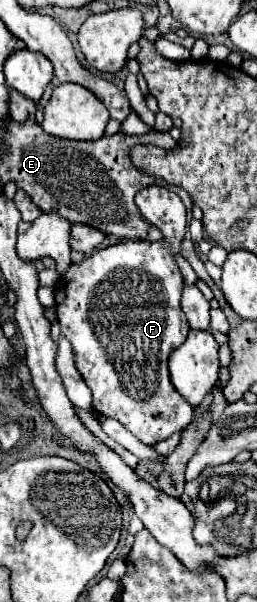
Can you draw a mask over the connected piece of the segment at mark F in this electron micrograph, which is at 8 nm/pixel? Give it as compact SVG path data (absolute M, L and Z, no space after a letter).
M150 185L150 187L144 187L140 193L137 193L135 197L135 203L139 207L140 212L149 223L157 227L164 235L162 241L124 241L124 243L118 243L118 245L110 245L106 249L100 249L92 255L88 255L82 263L78 265L70 265L68 273L60 277L58 285L54 287L54 295L56 295L56 315L58 315L58 323L60 323L60 329L62 329L62 335L70 341L72 349L74 349L74 361L76 361L76 369L80 371L84 383L88 385L88 389L92 391L92 407L96 413L104 415L104 417L112 417L112 419L118 419L132 435L136 435L142 443L146 445L156 445L164 439L168 439L172 433L176 431L182 431L190 419L192 419L192 405L182 399L176 389L172 387L170 383L170 377L168 377L168 357L170 353L180 347L186 337L188 337L188 331L190 331L190 325L186 321L186 315L180 307L180 297L182 297L182 289L184 289L184 283L182 283L182 273L178 269L178 263L176 263L176 255L180 253L180 242L184 238L187 230L187 212L182 199L170 191L168 187L160 187L160 185Z

